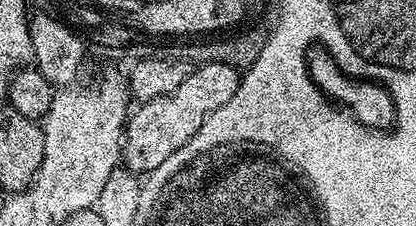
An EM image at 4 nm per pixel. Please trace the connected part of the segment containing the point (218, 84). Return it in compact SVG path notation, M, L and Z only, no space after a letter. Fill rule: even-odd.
M215 60L210 66L202 67L188 76L178 90L141 103L137 107L139 110L129 115L124 126L125 169L145 172L168 160L176 148L188 144L188 140L200 132L200 124L204 124L204 120L208 120L216 108L232 100L232 92L236 92L239 81L238 68Z

